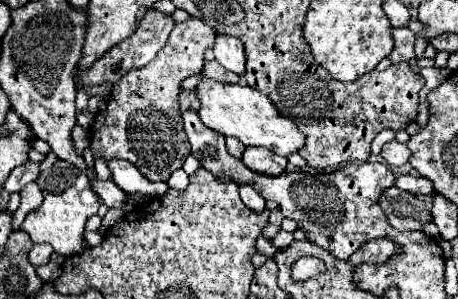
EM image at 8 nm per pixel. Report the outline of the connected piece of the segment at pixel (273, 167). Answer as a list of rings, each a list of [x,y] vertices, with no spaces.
[[[254,147],[246,149],[242,155],[243,163],[252,171],[266,173],[266,175],[278,175],[286,170],[287,159],[278,157],[276,153],[268,153],[268,149]]]

